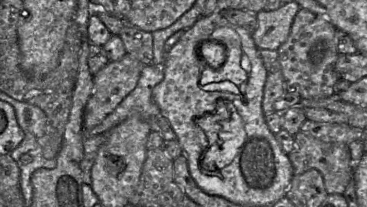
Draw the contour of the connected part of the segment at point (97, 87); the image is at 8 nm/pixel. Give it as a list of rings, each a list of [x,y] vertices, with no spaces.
[[[126,53],[119,61],[109,61],[93,76],[93,89],[83,119],[86,132],[90,132],[99,125],[135,89],[143,67],[144,65],[139,60]]]

